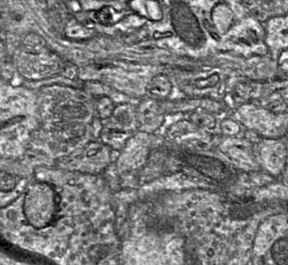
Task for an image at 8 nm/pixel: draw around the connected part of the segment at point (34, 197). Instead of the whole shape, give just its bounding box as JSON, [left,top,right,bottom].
[24,183,56,229]

